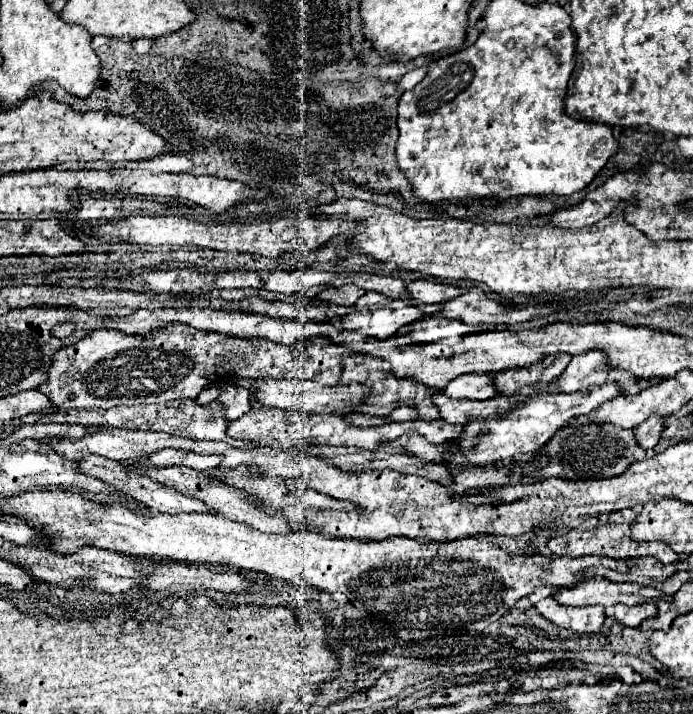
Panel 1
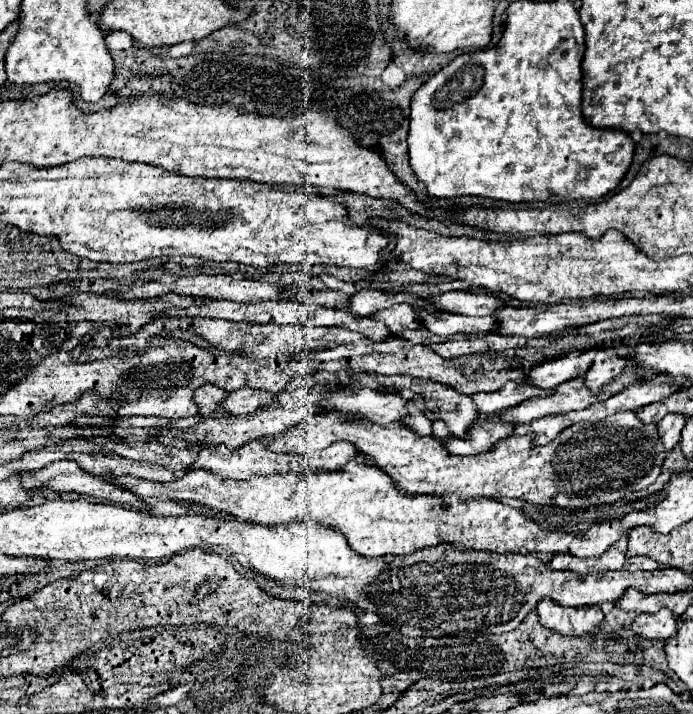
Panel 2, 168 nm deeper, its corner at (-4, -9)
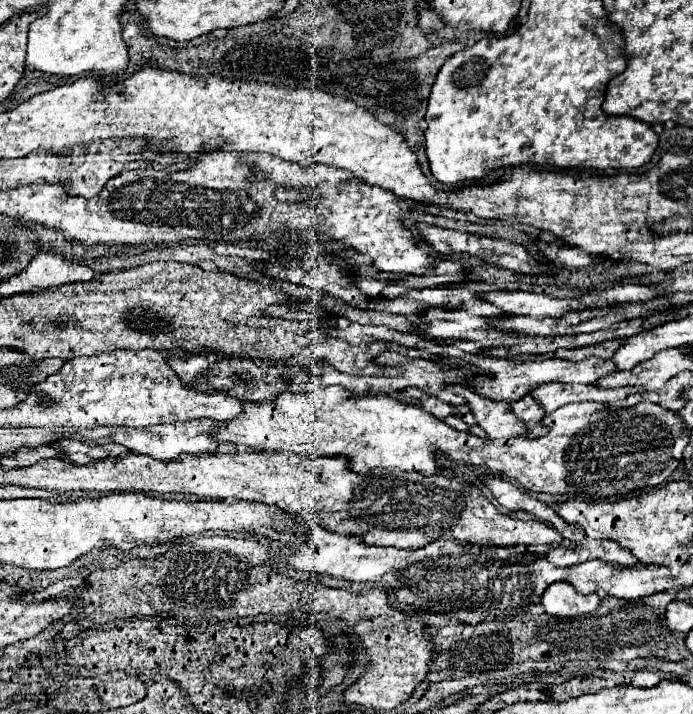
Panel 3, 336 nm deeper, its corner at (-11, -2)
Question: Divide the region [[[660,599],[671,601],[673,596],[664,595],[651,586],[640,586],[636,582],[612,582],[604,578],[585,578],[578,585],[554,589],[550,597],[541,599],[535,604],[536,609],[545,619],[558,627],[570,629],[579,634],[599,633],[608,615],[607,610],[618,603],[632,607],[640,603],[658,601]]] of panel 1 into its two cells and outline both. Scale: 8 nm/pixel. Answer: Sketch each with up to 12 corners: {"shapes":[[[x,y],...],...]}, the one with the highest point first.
{"shapes":[[[585,578],[554,589],[559,605],[601,605],[671,601],[651,586]],[[552,597],[535,607],[551,623],[579,634],[599,633],[601,605],[565,606]]]}

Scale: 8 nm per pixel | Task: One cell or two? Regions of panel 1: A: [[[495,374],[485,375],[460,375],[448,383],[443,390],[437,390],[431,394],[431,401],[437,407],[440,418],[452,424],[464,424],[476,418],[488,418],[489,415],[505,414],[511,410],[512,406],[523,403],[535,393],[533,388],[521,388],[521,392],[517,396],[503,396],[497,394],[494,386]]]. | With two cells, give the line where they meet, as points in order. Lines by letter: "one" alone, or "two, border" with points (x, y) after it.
A: two, border (443, 390), (446, 395), (458, 399), (487, 399), (497, 395)

